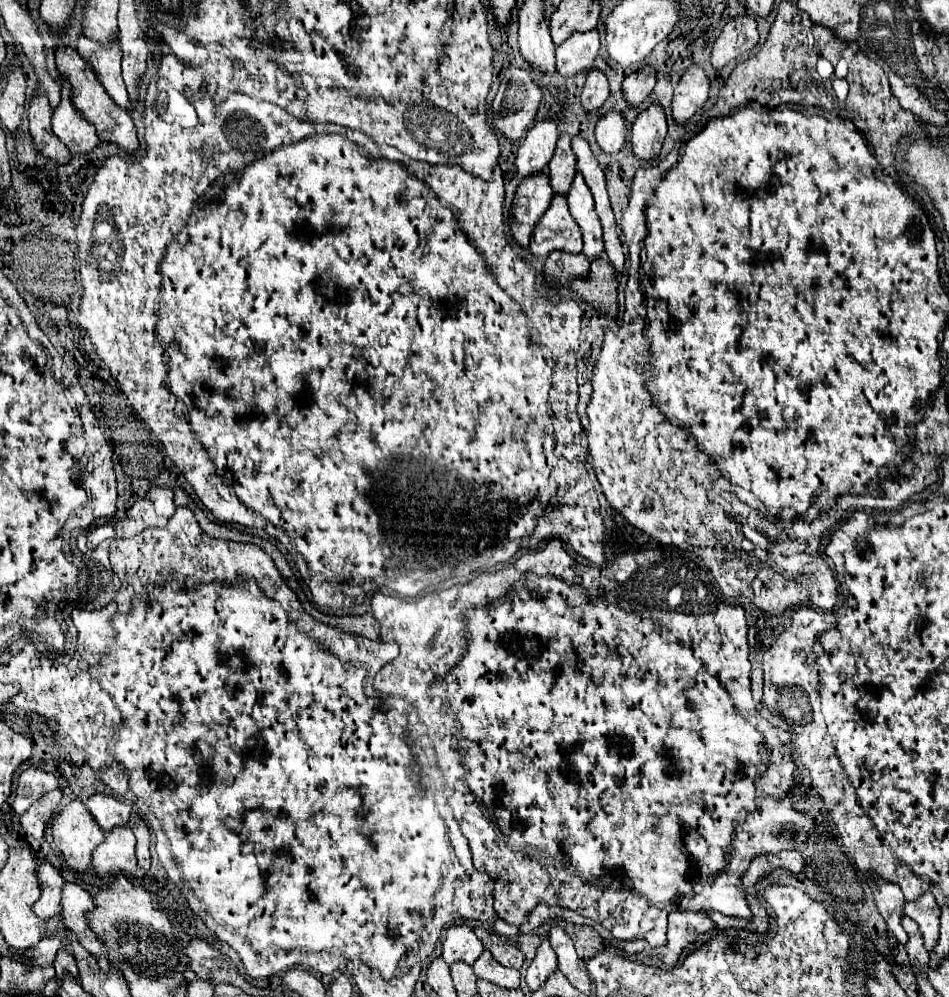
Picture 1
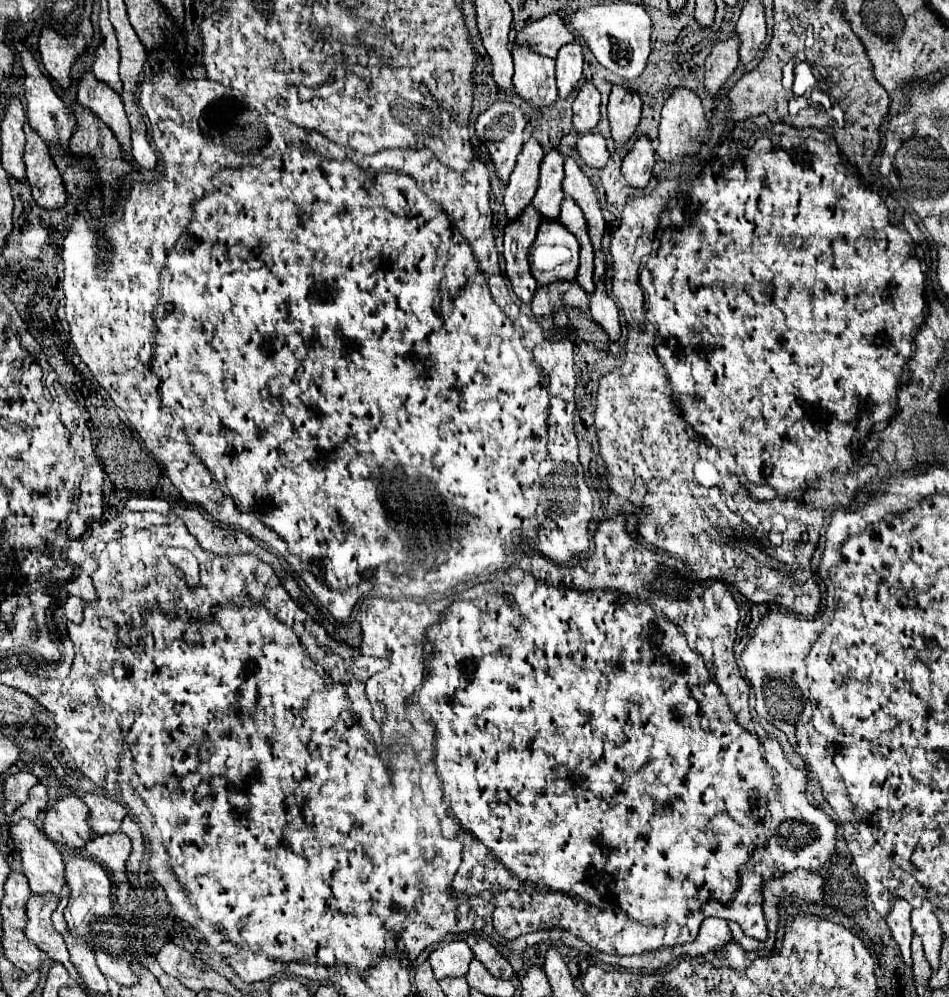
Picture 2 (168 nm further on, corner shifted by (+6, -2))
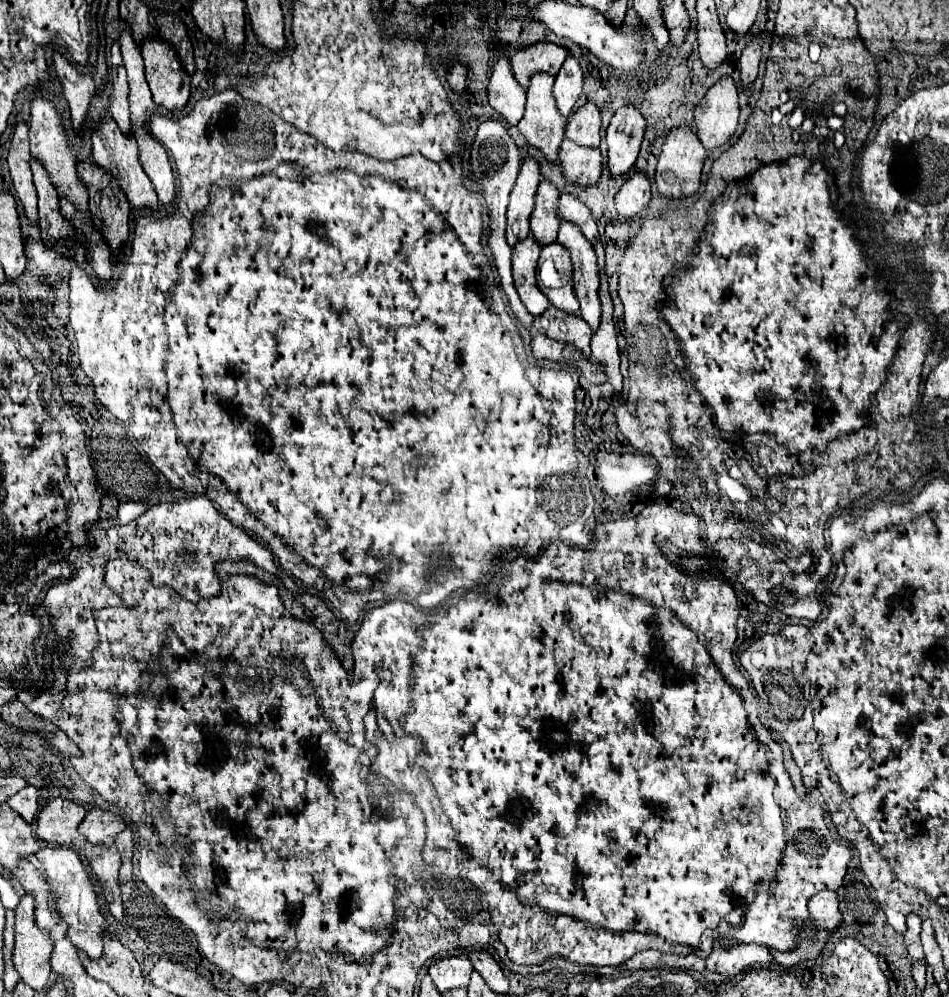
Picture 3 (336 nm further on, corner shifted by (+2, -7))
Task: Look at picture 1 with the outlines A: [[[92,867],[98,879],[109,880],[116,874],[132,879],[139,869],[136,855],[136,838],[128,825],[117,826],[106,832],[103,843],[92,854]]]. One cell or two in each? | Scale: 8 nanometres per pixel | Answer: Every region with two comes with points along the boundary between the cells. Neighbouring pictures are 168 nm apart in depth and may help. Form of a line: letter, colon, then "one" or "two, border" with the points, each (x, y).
A: one

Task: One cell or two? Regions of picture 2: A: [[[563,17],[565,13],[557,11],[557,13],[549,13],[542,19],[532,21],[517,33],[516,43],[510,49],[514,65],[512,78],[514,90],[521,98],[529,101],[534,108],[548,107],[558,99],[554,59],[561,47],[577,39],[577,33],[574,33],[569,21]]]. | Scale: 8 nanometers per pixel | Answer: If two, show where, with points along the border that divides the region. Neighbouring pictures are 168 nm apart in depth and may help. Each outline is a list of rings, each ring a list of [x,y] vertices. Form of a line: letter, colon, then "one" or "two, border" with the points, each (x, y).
A: two, border (515, 43), (523, 43), (538, 54), (548, 55), (553, 59)

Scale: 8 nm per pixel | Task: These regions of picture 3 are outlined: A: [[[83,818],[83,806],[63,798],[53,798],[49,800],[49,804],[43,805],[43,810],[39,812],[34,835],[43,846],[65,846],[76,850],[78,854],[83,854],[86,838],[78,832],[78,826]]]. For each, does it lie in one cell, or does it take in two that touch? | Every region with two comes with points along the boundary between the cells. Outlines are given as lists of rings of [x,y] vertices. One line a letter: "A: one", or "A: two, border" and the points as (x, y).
A: one

